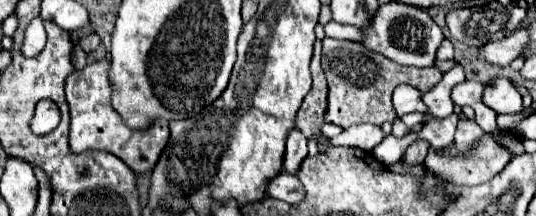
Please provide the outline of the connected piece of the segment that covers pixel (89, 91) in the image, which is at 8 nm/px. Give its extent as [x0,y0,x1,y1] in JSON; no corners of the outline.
[65,60,169,174]

